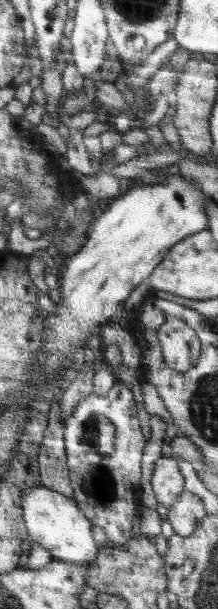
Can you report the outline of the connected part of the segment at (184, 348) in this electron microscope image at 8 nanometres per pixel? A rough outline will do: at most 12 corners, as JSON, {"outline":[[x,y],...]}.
{"outline":[[166,321],[158,342],[170,368],[188,372],[202,342],[188,324]]}

